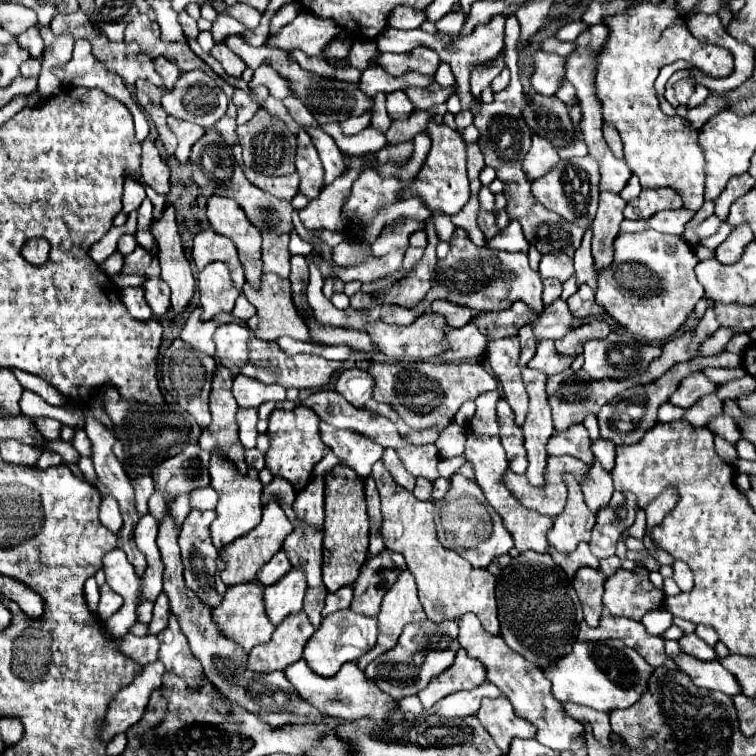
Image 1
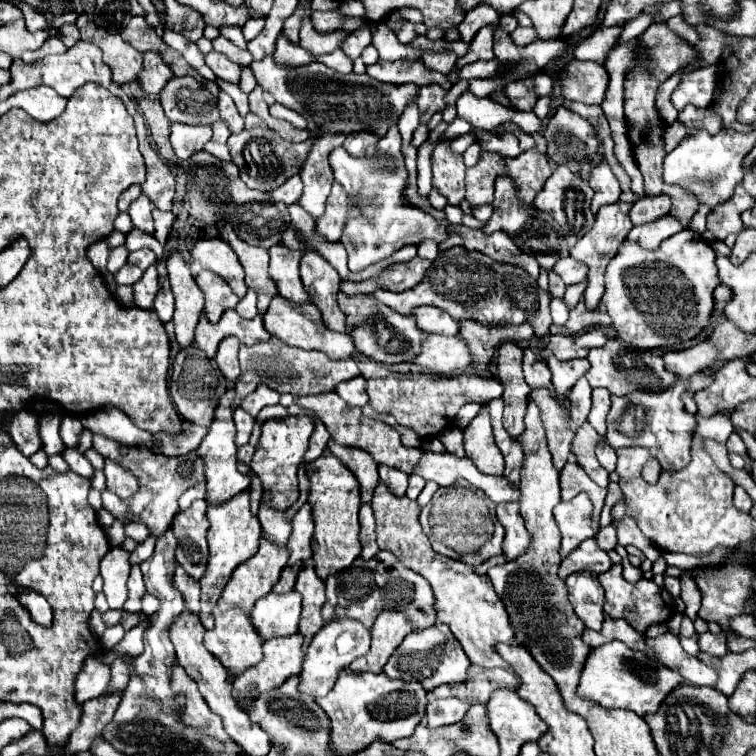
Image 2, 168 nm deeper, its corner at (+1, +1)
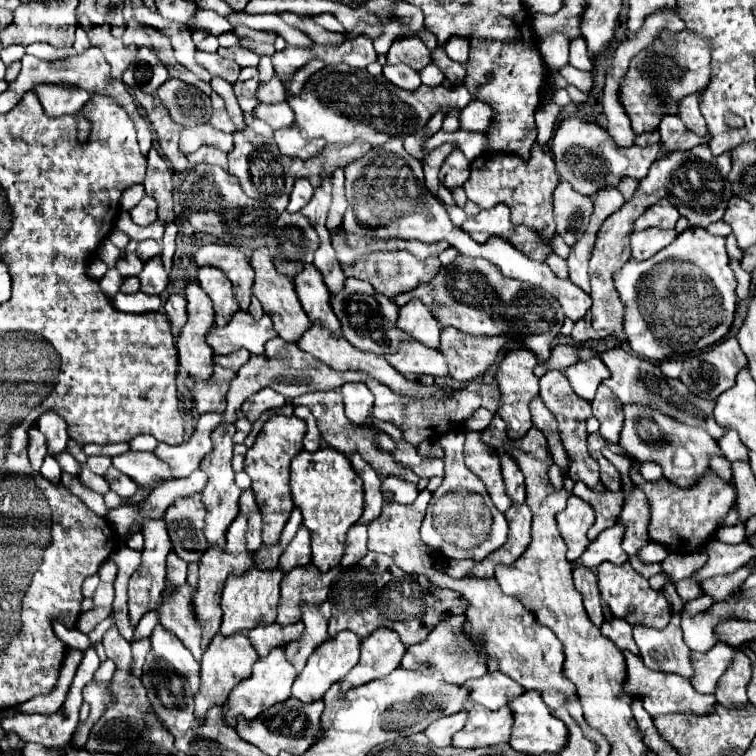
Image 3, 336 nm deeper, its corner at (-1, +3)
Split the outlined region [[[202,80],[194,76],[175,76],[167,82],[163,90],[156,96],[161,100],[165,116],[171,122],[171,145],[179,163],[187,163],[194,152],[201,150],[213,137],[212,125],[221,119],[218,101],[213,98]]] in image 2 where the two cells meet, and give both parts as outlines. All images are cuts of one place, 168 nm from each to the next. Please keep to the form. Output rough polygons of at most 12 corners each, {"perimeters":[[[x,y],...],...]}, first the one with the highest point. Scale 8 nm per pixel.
{"perimeters":[[[175,76],[156,96],[171,123],[213,125],[218,101],[202,80]],[[171,123],[171,145],[187,163],[213,137],[212,125]]]}

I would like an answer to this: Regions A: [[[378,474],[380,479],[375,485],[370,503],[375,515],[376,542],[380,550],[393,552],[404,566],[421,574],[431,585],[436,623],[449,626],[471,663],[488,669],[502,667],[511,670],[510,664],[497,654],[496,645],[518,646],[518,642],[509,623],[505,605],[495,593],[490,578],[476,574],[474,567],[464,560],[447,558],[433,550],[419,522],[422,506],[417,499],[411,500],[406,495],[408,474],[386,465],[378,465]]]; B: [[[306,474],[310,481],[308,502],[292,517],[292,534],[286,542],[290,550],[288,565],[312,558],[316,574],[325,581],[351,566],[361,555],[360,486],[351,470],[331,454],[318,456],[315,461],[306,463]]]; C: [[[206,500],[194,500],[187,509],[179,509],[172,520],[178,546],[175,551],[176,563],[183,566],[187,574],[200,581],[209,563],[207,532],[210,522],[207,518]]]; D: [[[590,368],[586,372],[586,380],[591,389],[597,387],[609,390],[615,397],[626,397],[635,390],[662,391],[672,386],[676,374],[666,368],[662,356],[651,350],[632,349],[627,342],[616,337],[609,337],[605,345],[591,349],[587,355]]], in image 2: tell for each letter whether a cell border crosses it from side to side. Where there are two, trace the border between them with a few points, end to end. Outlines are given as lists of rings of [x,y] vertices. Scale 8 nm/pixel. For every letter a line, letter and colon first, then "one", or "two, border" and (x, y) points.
A: two, border (380, 478), (392, 493), (405, 495)
B: two, border (308, 501), (313, 522), (313, 533), (311, 536), (312, 557)
C: one
D: one

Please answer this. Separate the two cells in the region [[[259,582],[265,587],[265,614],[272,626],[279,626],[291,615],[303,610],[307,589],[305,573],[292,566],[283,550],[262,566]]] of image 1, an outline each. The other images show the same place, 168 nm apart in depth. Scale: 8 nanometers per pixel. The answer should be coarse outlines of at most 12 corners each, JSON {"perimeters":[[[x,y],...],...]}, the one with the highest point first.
{"perimeters":[[[283,550],[262,566],[259,582],[264,587],[280,582],[292,570]],[[292,570],[264,589],[272,626],[303,610],[305,573]]]}

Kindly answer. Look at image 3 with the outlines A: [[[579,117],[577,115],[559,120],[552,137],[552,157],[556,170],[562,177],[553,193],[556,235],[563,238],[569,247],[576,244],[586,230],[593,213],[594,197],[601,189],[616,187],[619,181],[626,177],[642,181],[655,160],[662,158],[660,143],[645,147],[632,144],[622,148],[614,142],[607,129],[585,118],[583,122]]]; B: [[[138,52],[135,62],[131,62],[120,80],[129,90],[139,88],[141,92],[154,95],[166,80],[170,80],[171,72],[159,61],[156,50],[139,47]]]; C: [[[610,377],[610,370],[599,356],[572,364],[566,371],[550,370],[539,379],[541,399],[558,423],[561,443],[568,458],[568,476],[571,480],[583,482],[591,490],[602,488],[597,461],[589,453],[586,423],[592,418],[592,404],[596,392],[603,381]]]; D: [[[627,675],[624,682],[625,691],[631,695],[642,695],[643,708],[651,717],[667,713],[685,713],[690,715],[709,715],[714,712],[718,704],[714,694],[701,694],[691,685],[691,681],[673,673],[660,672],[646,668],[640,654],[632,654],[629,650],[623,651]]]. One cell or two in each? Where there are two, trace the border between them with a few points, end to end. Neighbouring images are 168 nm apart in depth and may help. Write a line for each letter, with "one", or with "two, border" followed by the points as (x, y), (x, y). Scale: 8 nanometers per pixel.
A: two, border (561, 180), (566, 180), (577, 191), (593, 197)
B: one
C: two, border (564, 371), (563, 373), (572, 389), (582, 398), (590, 401)
D: one

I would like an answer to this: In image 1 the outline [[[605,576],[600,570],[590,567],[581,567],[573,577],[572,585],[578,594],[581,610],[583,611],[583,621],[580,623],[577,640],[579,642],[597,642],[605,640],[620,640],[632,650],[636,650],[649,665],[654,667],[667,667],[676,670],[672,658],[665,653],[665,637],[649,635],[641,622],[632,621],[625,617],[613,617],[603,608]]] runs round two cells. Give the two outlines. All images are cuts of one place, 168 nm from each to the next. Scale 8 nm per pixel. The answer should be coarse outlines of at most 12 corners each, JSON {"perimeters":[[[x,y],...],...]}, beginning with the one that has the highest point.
{"perimeters":[[[581,567],[572,585],[583,620],[598,627],[604,614],[605,576]],[[604,611],[598,627],[583,620],[579,642],[620,640],[649,665],[676,670],[665,637],[641,622]]]}

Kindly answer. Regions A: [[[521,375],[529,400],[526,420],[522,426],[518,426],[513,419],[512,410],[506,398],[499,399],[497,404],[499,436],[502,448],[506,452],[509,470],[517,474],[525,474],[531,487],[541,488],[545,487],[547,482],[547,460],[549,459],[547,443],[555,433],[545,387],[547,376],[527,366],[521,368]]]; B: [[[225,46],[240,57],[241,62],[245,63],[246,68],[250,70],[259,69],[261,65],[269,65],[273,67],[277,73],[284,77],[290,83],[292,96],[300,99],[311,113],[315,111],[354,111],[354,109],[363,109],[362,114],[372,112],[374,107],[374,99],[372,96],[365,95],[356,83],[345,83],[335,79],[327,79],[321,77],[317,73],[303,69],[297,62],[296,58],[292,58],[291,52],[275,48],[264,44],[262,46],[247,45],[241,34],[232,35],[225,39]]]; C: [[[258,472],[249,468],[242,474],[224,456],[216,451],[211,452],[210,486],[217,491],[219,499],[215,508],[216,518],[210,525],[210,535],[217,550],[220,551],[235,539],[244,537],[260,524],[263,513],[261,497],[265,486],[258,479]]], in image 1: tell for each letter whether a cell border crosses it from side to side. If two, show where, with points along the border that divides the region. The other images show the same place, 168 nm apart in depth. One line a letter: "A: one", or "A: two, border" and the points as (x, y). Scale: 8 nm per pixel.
A: two, border (521, 426), (528, 463), (524, 471), (525, 473)
B: one
C: one

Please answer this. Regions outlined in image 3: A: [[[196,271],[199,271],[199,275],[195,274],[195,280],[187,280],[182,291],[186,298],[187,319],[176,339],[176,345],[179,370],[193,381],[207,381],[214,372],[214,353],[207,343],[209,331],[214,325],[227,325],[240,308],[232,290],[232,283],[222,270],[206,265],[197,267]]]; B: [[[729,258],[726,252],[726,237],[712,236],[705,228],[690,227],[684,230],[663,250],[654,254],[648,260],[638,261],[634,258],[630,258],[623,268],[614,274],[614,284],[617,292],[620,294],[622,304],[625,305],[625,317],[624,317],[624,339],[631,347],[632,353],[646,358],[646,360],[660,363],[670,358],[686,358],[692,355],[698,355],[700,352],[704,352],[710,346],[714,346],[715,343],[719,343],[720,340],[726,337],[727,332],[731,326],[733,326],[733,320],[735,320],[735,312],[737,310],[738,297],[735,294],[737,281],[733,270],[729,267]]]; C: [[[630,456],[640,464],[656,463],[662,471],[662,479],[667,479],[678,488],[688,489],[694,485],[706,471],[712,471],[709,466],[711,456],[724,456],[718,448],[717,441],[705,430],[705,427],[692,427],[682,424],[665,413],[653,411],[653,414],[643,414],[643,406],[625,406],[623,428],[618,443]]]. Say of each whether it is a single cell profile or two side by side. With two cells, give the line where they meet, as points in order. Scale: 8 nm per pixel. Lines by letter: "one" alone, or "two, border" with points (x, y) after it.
A: two, border (195, 279), (208, 295), (212, 305), (215, 324)
B: one
C: one

